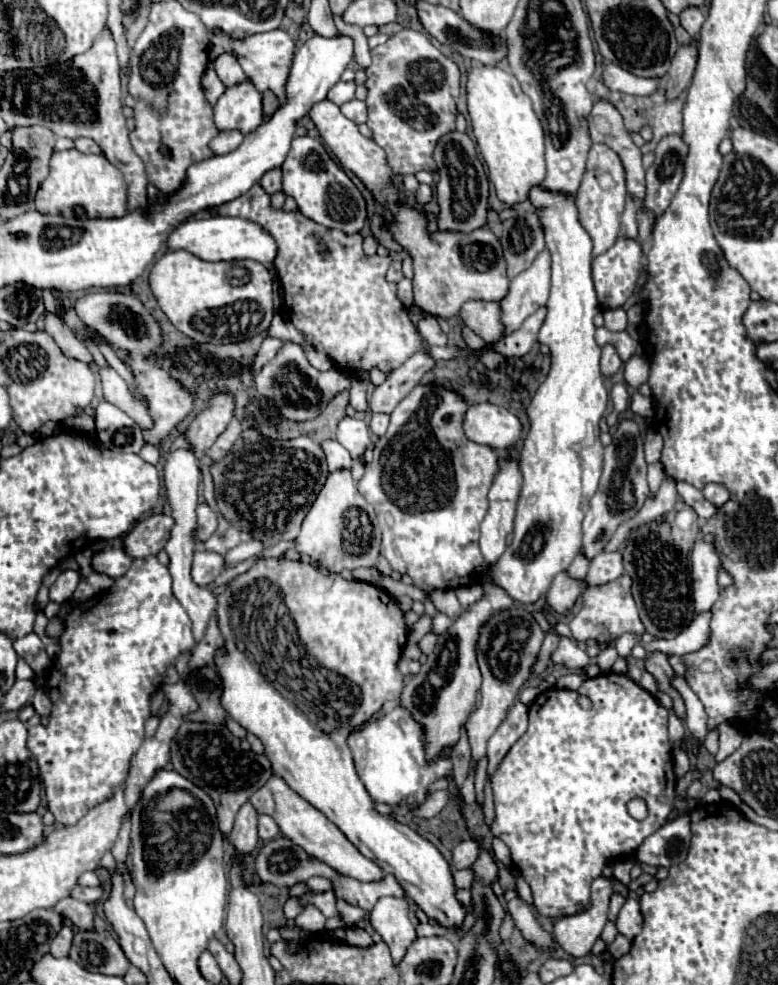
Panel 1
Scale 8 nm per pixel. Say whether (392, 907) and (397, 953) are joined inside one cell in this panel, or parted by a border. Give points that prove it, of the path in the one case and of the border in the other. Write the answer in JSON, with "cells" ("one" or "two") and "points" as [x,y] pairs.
{"cells":"one","points":[[402,930]]}

